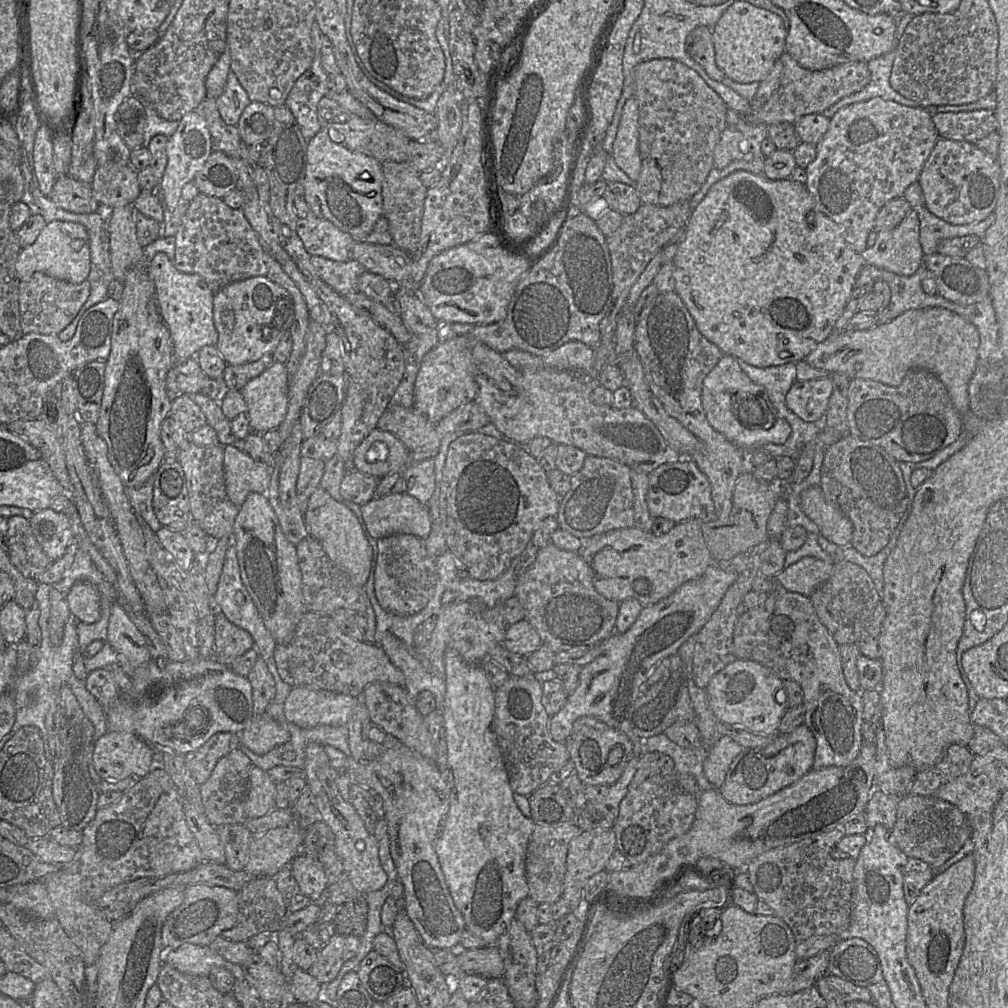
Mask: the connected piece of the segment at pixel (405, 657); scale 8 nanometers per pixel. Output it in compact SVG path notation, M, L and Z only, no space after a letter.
M367 532L366 538L373 549L373 560L363 589L375 612L375 644L379 645L391 662L403 672L404 687L411 701L414 702L421 691L430 691L436 701L436 711L443 715L446 694L444 656L447 648L454 649L468 663L481 664L487 659L490 649L503 642L507 627L503 616L505 601L514 595L519 577L534 562L539 549L529 542L509 567L493 580L460 576L458 561L446 549L435 559L439 579L432 598L418 613L402 616L385 611L377 601L374 591L377 539Z

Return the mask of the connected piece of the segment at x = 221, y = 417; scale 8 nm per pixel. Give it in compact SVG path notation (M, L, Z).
M204 393L187 394L201 408L209 424L217 433L219 444L231 445L244 451L244 440L237 438L231 429L231 420L223 413L220 403Z

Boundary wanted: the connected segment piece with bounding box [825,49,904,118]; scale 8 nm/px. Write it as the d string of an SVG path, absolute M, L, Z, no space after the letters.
M895 49L888 53L880 55L868 62L868 69L870 71L871 79L870 82L859 92L853 93L845 98L842 98L836 104L825 110L825 116L832 117L840 108L845 107L855 101L868 98L868 94L876 90L876 87L888 85L889 89L902 96L900 93L895 91L890 85L890 75L895 59Z

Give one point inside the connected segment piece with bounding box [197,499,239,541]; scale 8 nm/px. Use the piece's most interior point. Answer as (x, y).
(219, 523)

